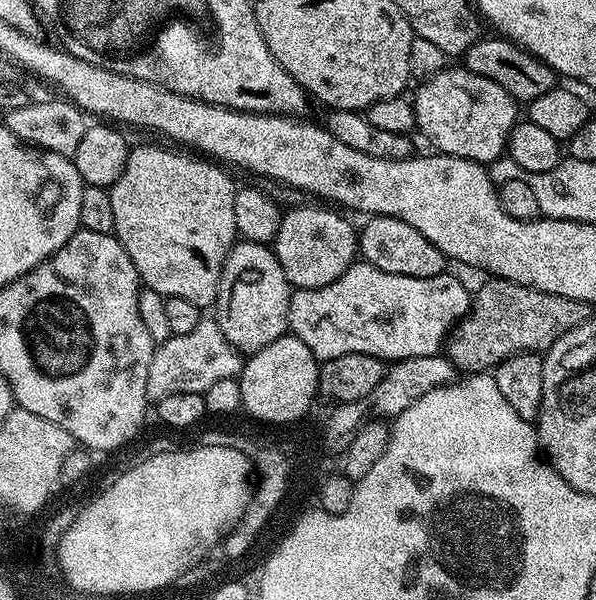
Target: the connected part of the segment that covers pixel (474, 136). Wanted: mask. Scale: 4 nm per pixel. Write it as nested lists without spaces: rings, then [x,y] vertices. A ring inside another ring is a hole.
[[[447,66],[439,74],[429,76],[426,80],[416,85],[417,93],[411,96],[415,118],[417,119],[416,131],[422,132],[431,143],[434,144],[438,153],[447,156],[458,156],[473,160],[476,164],[492,165],[492,160],[506,155],[509,146],[511,130],[519,122],[517,116],[518,101],[514,100],[499,82],[491,82],[491,78],[483,78],[479,74],[469,72],[463,66]]]

